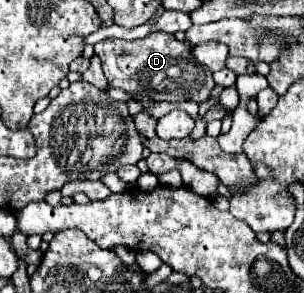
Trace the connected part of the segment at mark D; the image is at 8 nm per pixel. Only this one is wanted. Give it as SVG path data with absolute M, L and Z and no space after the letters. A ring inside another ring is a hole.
M153 32L143 40L103 40L95 44L95 54L103 62L103 72L111 88L121 88L131 96L145 94L155 102L183 102L193 100L197 104L211 96L215 86L213 72L193 58L193 46L175 40L173 34Z

